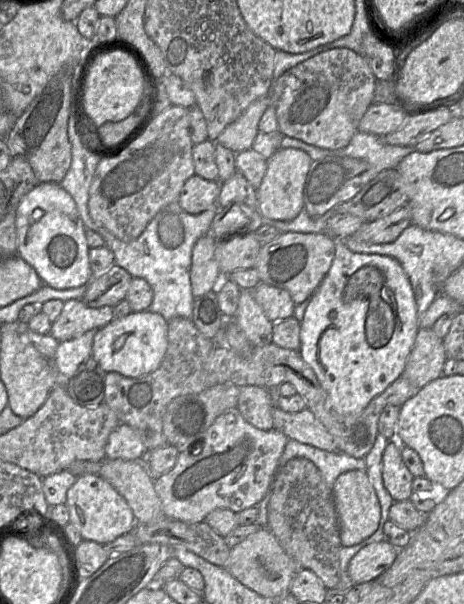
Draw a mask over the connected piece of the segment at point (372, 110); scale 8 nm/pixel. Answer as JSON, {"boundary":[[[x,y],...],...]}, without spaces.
{"boundary":[[[373,103],[360,120],[358,131],[384,137],[402,126],[405,116],[390,104]]]}

